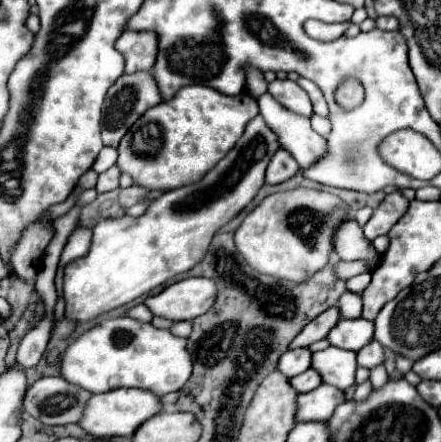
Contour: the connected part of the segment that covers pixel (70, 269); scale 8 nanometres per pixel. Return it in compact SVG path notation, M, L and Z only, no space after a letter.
M255 116L237 146L201 182L165 192L143 216L133 218L123 214L117 218L101 218L93 228L93 242L87 256L65 266L65 318L71 322L95 320L199 264L215 232L255 198L263 186L271 154L277 148L279 140L275 134L267 130L261 116Z

